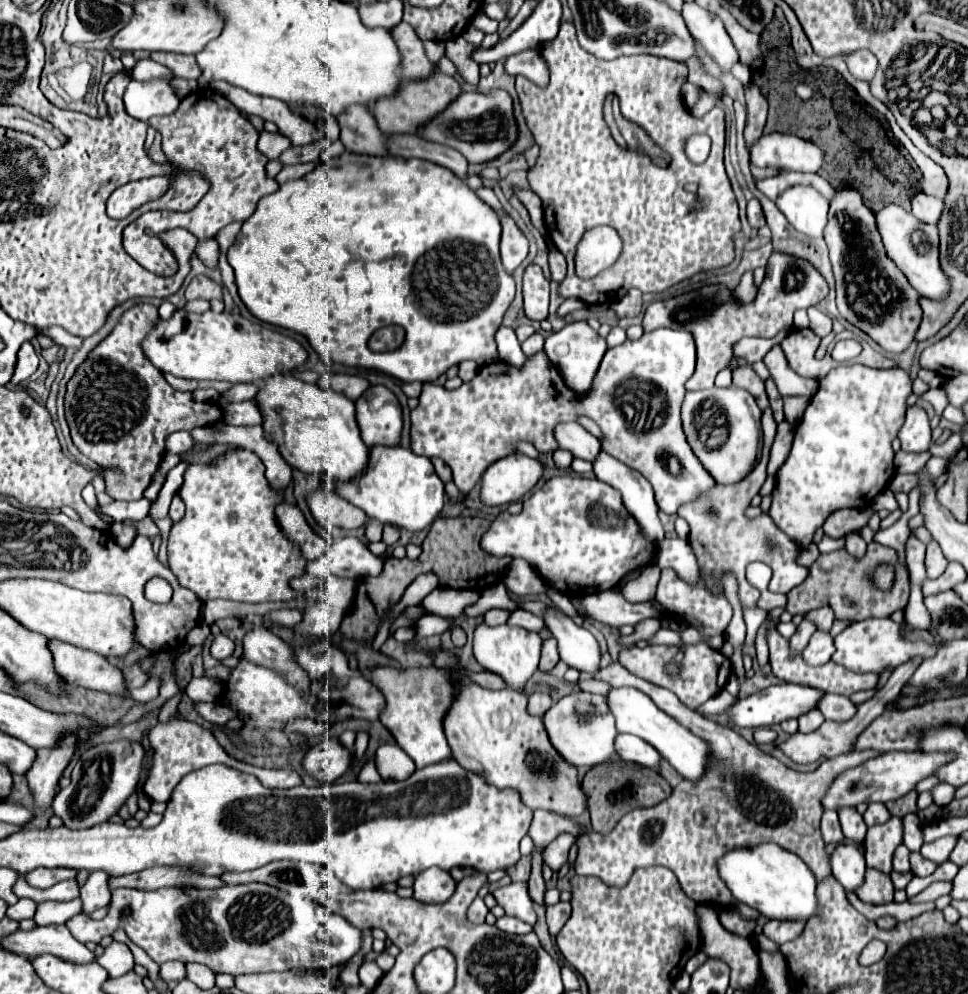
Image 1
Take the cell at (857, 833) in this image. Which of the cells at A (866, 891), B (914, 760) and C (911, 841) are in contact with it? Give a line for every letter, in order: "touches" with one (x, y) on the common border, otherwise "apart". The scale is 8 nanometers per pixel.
A: apart
B: touches (846, 806)
C: apart

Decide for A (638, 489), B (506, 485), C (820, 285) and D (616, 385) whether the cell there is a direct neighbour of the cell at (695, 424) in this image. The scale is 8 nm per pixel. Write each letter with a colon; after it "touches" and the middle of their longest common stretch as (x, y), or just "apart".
A: apart
B: apart
C: touches (699, 389)
D: touches (690, 445)

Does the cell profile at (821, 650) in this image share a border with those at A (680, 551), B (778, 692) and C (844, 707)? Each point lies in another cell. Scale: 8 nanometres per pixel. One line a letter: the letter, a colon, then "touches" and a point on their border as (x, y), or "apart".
A: apart
B: apart
C: apart

